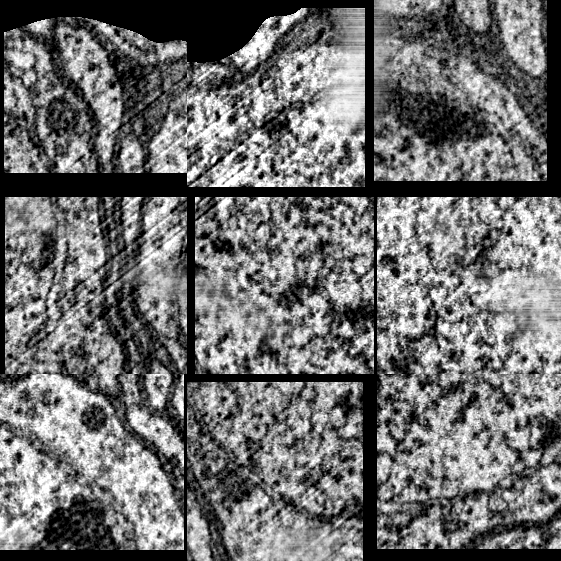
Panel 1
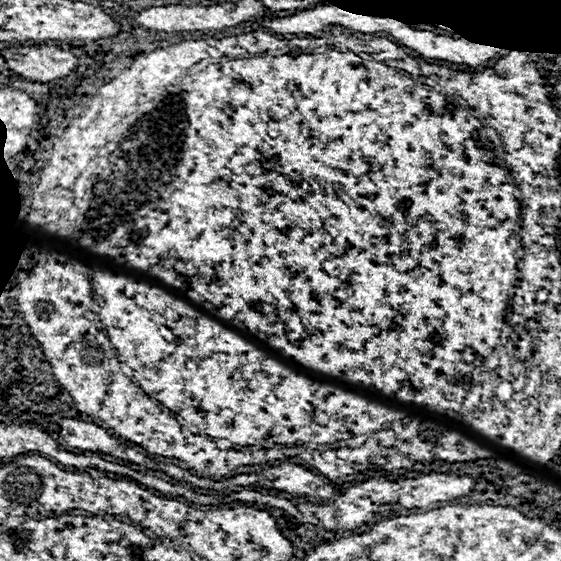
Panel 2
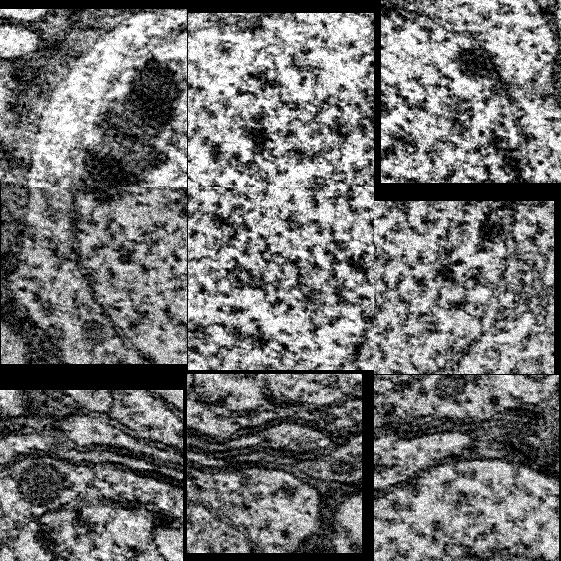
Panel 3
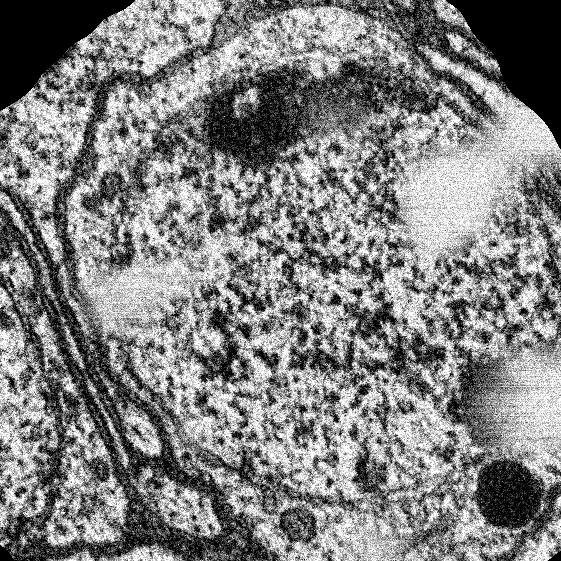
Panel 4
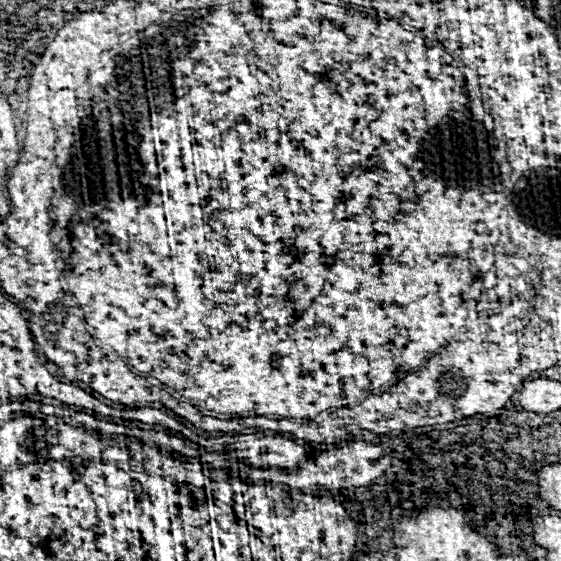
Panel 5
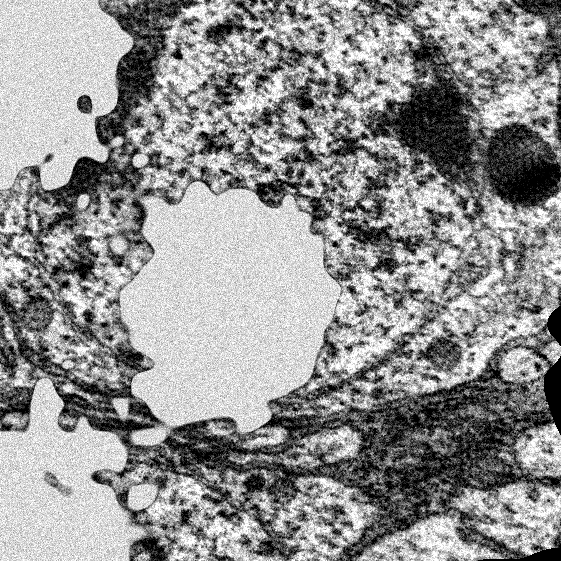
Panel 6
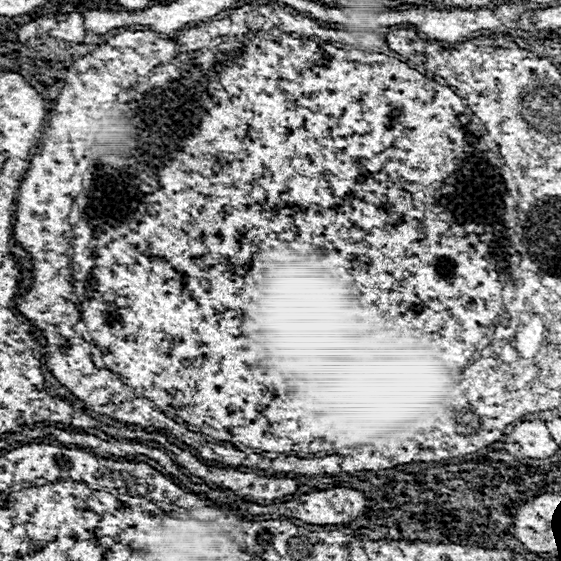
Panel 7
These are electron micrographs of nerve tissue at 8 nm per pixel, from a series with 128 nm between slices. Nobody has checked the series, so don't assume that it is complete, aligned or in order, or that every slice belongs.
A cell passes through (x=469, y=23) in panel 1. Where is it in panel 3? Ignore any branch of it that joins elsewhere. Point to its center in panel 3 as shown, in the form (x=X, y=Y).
(x=4, y=43)

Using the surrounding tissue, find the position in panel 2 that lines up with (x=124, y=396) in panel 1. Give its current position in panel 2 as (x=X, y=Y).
(x=311, y=522)

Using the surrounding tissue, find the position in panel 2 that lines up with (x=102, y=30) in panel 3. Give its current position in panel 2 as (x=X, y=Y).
(x=124, y=57)

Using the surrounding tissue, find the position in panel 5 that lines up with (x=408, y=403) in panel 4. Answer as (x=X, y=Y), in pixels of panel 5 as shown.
(x=418, y=223)

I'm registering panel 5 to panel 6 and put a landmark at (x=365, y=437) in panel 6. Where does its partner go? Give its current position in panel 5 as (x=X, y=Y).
(x=376, y=459)

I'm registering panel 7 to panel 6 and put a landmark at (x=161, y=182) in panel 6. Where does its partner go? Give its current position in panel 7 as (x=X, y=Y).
(x=197, y=228)

